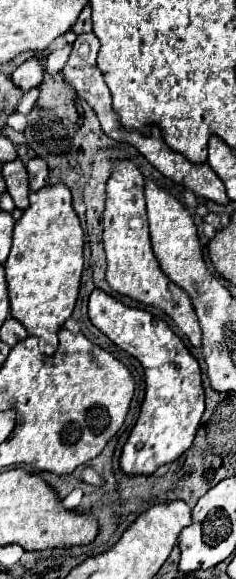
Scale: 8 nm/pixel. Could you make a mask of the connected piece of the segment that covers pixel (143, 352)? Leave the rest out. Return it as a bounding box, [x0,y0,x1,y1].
[88,289,204,475]

